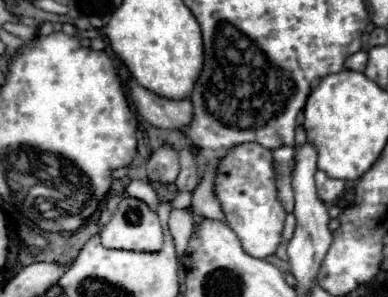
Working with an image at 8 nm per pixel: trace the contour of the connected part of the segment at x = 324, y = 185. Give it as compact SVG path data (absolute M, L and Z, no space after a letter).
M322 170L316 172L316 188L318 188L318 196L322 202L334 202L344 192L344 186L346 186L344 180L330 178Z

